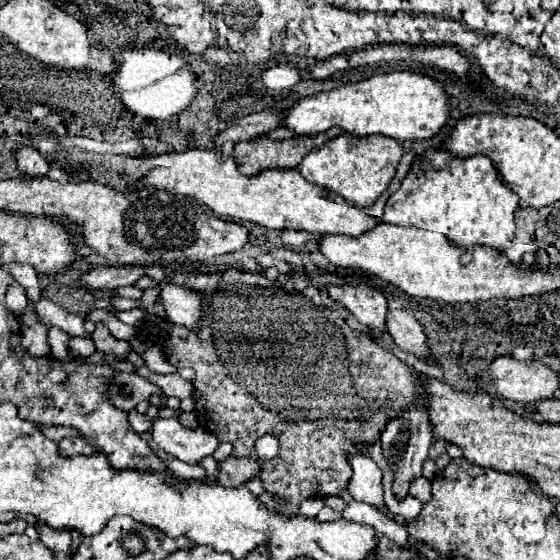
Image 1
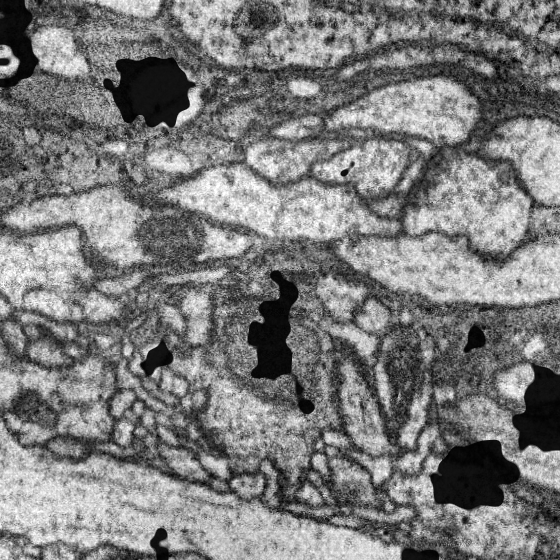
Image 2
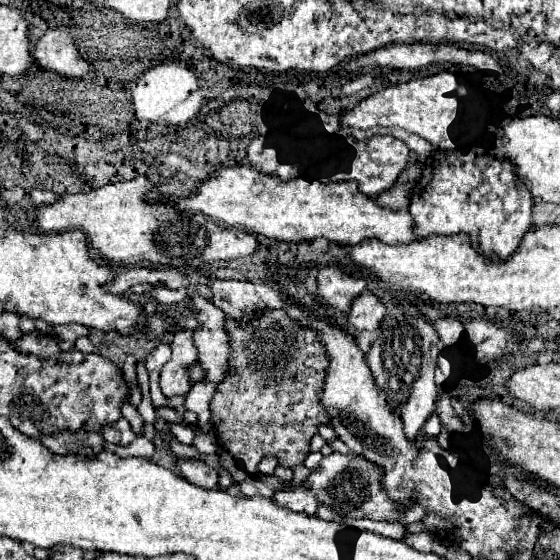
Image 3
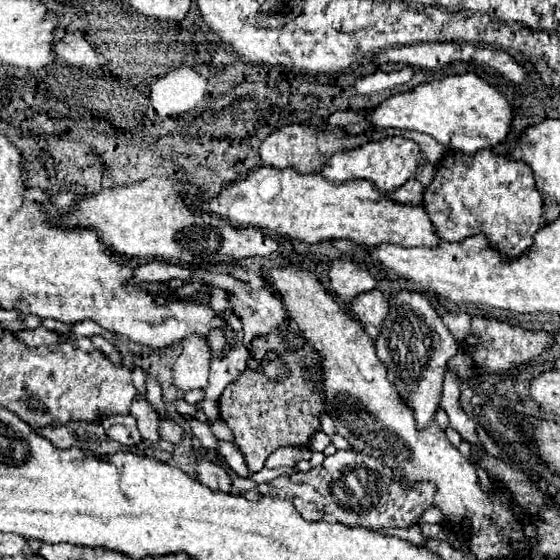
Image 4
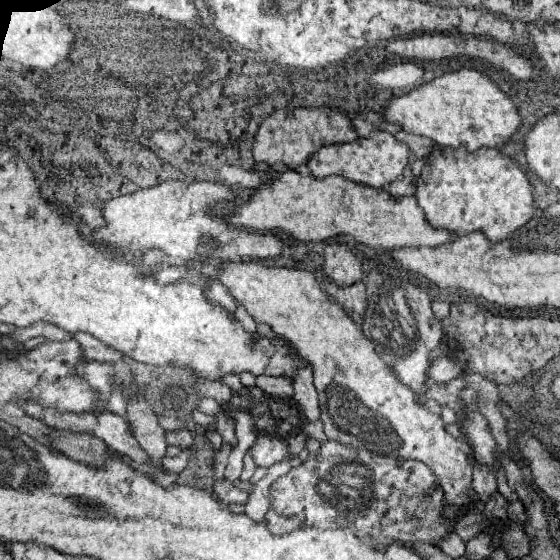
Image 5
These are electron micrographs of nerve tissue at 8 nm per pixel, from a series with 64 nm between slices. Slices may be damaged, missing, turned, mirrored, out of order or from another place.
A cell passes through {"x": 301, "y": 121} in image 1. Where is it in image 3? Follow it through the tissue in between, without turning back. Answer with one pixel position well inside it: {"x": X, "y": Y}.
{"x": 445, "y": 110}

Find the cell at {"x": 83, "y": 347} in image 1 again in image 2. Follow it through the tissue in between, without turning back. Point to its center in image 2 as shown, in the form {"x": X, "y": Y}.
{"x": 48, "y": 351}

